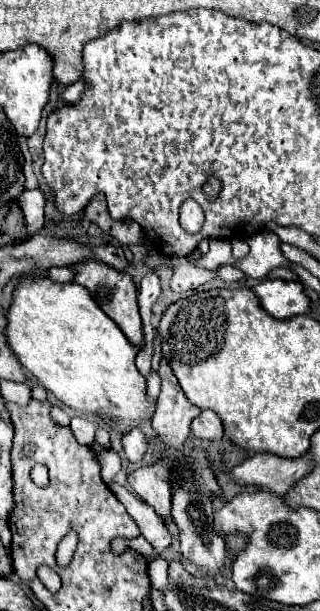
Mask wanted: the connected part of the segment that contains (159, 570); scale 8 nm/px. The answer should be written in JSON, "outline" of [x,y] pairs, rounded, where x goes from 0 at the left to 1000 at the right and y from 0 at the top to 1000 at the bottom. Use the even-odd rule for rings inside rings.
{"outline":[[[494,913],[481,920],[463,923],[463,939],[469,939],[469,953],[481,959],[494,959],[506,969],[531,959],[525,949],[525,917],[519,913]]]}

